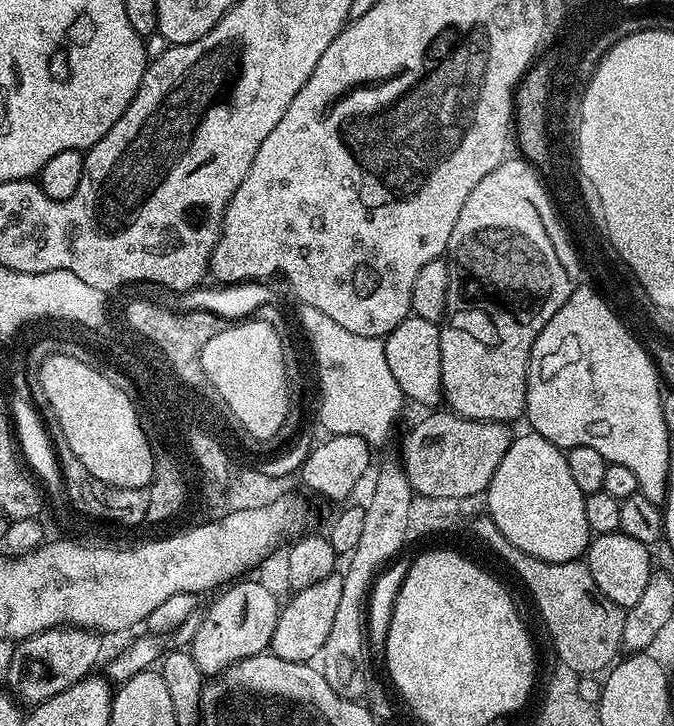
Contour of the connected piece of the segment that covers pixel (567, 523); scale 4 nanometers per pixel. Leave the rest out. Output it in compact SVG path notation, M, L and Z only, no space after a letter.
M535 434L517 435L509 449L506 450L502 462L494 471L493 480L486 491L488 498L487 515L491 516L494 526L518 550L530 554L534 558L542 558L546 562L570 562L581 559L587 553L590 533L586 526L586 493L578 490L570 466L566 466L566 455L555 444Z

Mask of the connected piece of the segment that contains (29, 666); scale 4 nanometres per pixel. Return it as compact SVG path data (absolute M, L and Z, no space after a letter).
M61 626L48 628L19 641L8 660L8 684L13 696L24 706L35 706L62 694L74 682L85 680L93 675L96 663L100 660L101 637L91 628Z

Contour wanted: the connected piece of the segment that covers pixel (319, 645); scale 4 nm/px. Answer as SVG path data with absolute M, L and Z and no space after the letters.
M334 571L326 578L291 593L293 596L289 598L288 605L285 603L281 607L280 617L274 626L271 655L286 658L286 662L312 662L323 653L342 598L343 581L343 575Z

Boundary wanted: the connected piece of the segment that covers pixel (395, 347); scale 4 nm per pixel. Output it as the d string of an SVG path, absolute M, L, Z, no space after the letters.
M410 314L402 322L398 322L398 326L394 326L392 332L383 337L383 342L390 374L394 374L394 382L398 382L402 394L411 403L413 400L416 404L439 405L442 400L440 324Z

